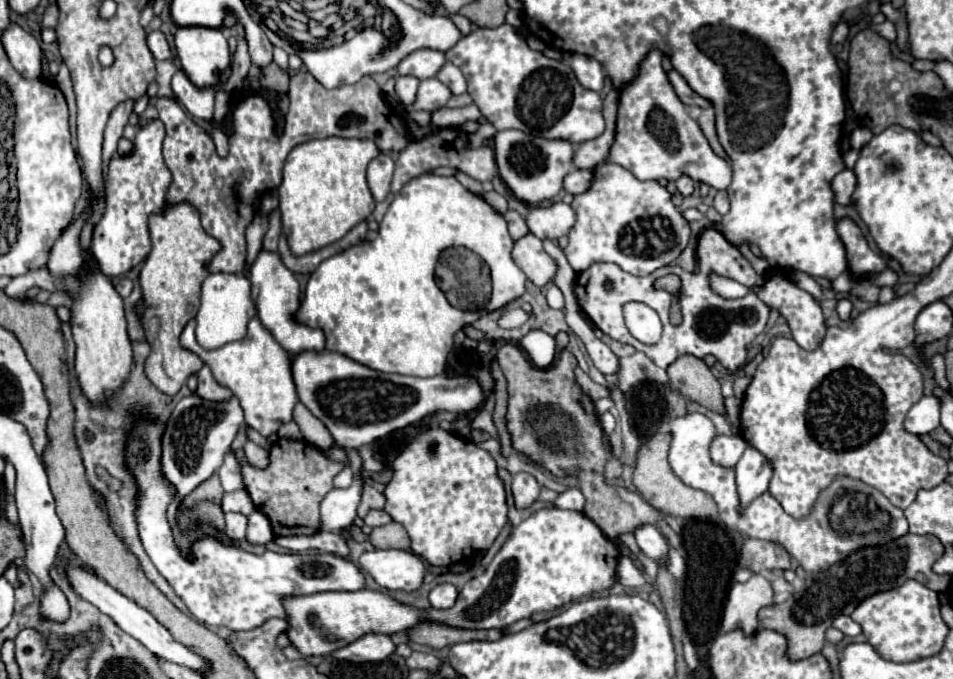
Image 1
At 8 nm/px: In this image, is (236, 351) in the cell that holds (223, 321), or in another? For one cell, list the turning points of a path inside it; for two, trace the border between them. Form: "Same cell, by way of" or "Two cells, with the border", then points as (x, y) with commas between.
Two cells, with the border (195, 319), (197, 342), (206, 349), (214, 350), (229, 342), (242, 340), (245, 337), (249, 320), (256, 317)

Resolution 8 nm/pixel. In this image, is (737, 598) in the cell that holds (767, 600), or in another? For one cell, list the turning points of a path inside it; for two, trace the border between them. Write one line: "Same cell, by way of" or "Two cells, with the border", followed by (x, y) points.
Same cell, by way of (752, 596)

